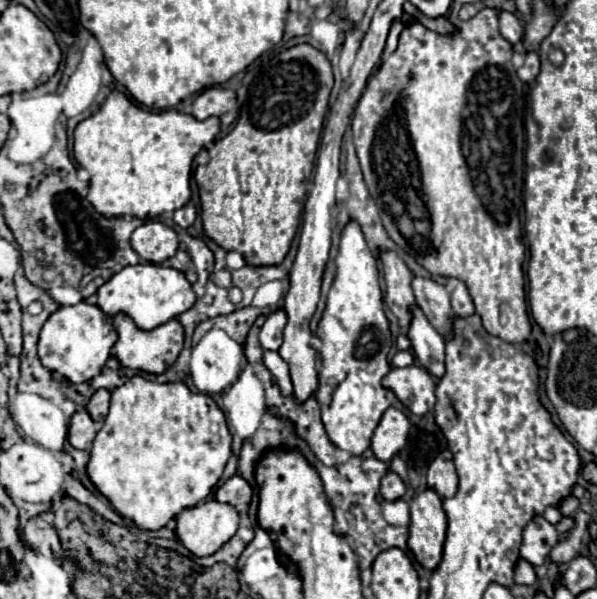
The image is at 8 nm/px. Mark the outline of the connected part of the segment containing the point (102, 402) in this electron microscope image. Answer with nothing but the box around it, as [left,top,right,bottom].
[87,389,111,423]

